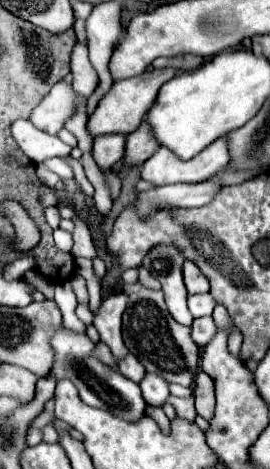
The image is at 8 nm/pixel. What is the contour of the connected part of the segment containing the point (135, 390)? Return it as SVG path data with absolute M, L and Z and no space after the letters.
M67 328L59 330L53 336L53 350L55 350L55 364L51 370L53 376L57 380L69 378L71 382L75 382L75 386L79 388L79 396L85 404L107 410L107 412L115 414L117 418L123 418L125 422L139 422L145 416L145 408L147 408L147 404L141 396L139 384L129 382L119 372L115 372L113 368L109 368L109 366L101 364L97 358L93 358L91 356L93 348L95 348L95 344L85 334L77 334Z

